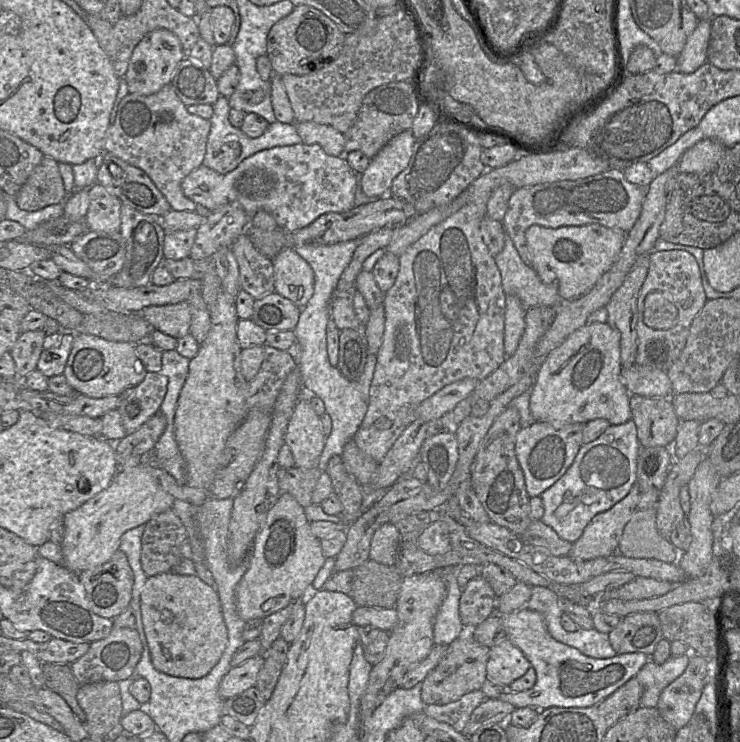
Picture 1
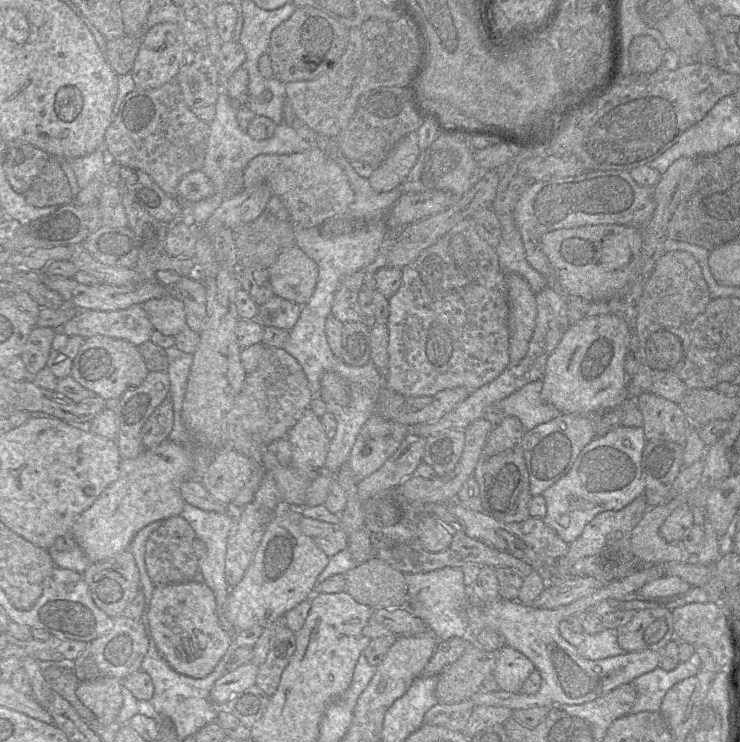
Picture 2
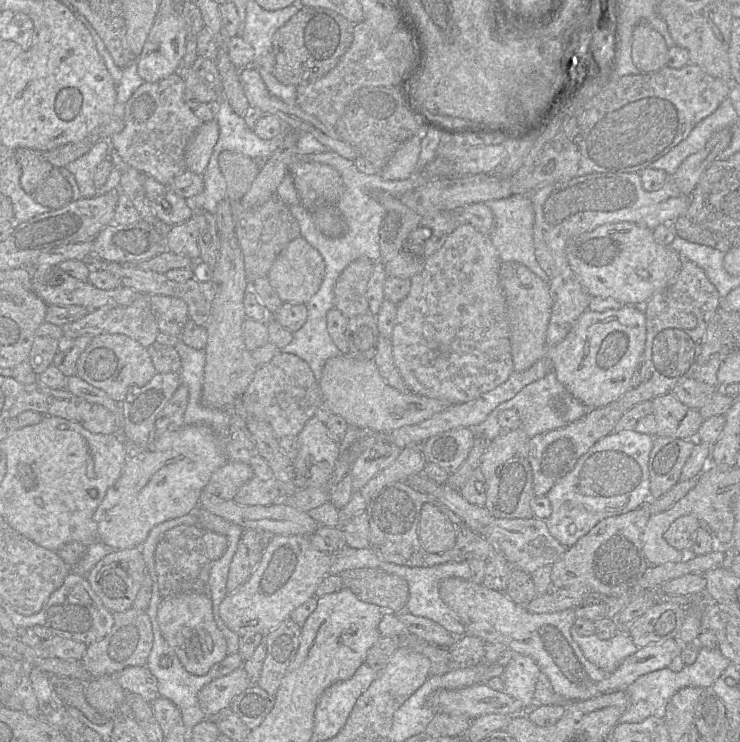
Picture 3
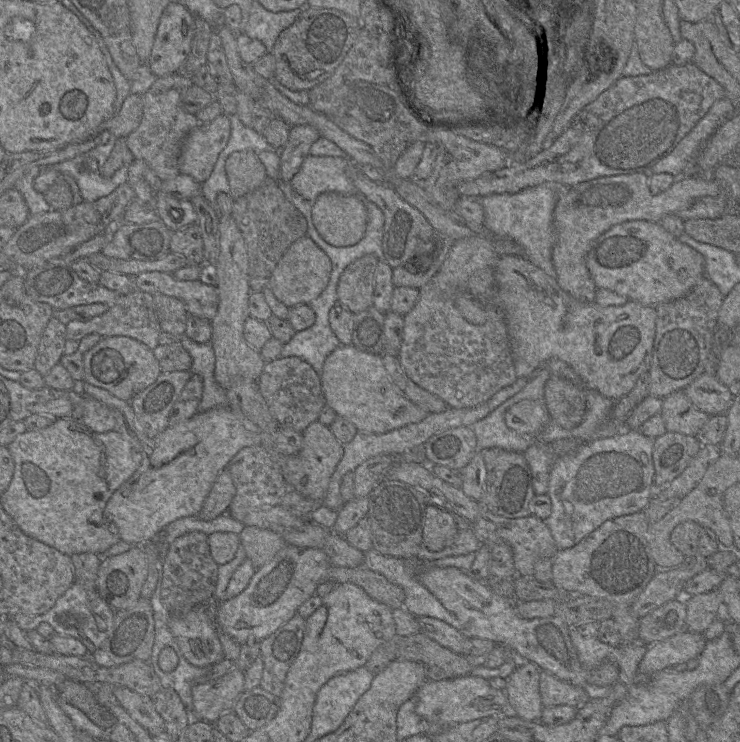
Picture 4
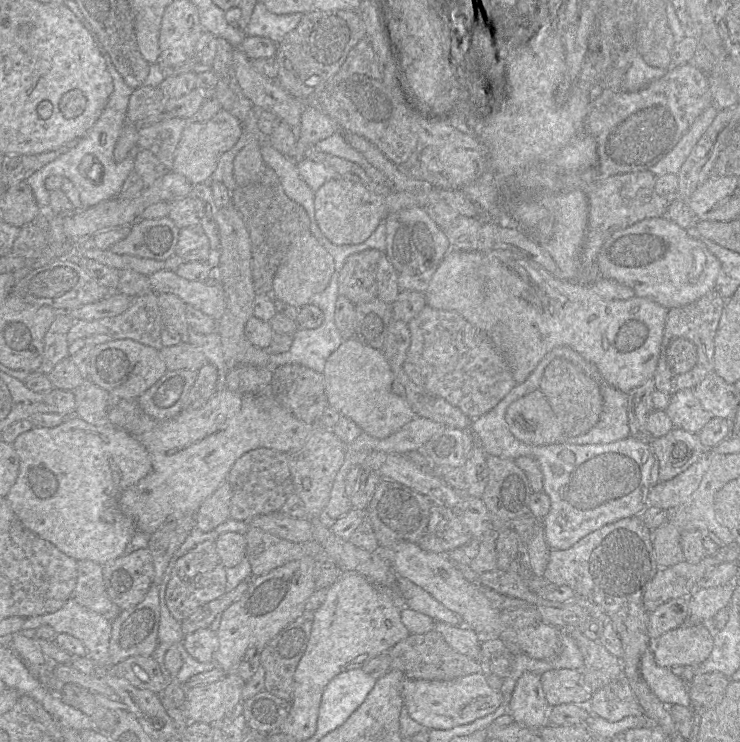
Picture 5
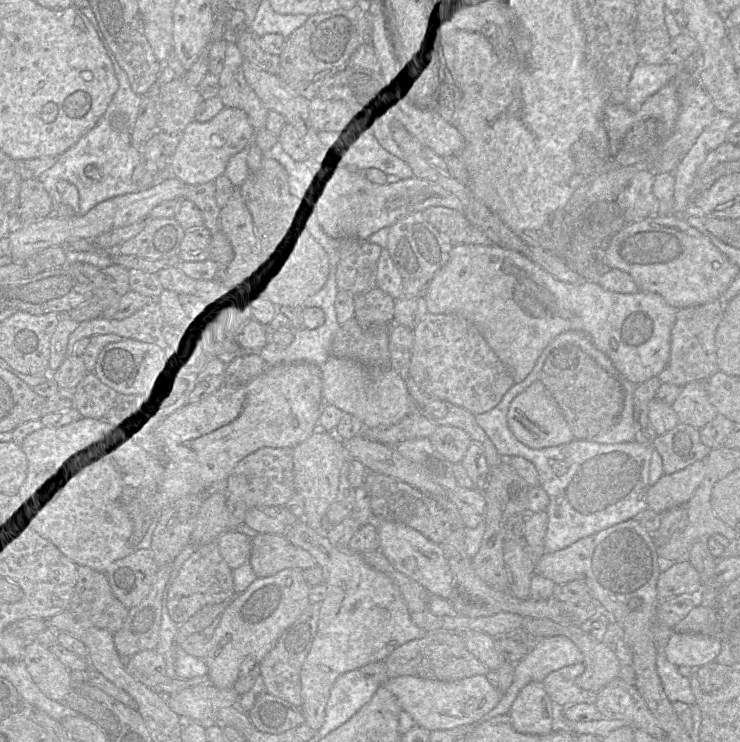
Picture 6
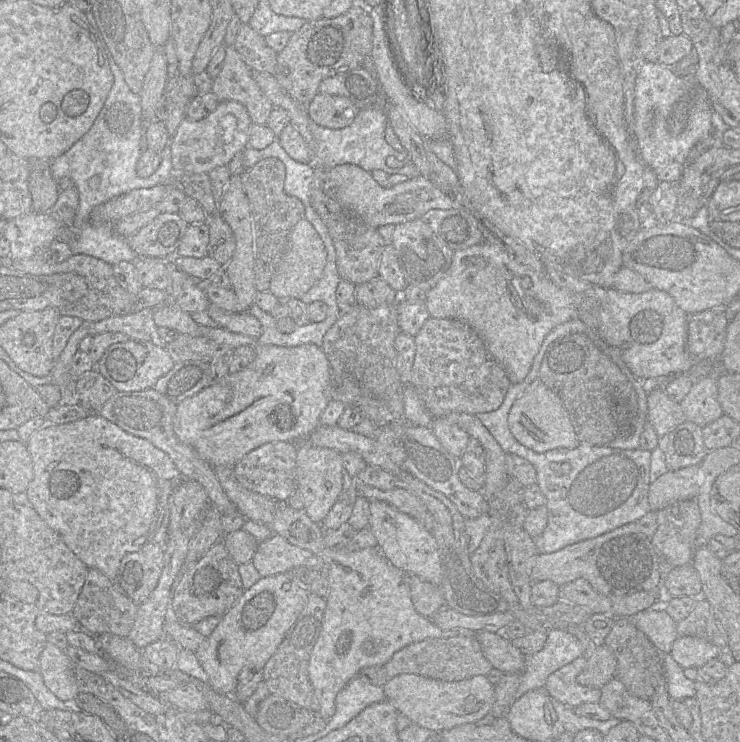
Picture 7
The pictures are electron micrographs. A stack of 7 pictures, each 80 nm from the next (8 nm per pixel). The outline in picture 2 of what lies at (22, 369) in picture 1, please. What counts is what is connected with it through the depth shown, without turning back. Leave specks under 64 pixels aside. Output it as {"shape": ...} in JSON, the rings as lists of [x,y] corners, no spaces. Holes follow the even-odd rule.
{"shape":[[[35,327],[29,334],[20,357],[30,377],[46,367],[55,335],[56,329],[50,327]]]}

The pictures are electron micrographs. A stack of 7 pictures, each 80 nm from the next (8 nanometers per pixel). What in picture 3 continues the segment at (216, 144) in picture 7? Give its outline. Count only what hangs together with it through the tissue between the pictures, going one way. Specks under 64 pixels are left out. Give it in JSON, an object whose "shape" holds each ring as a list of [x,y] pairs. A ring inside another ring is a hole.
{"shape":[[[216,120],[203,123],[195,132],[185,149],[187,170],[198,175],[204,174],[218,141],[219,132],[219,125]]]}

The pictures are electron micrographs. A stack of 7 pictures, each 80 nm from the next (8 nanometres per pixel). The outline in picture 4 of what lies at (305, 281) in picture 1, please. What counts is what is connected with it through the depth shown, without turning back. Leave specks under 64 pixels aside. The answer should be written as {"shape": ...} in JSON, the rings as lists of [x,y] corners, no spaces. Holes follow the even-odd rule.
{"shape":[[[307,235],[294,241],[276,265],[269,282],[274,295],[287,307],[309,304],[327,287],[332,271],[328,255]]]}

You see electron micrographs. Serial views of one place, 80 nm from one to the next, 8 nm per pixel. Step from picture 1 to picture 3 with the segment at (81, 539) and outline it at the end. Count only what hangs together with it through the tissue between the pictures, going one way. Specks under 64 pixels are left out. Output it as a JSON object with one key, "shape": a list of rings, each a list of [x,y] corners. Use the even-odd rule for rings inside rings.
{"shape":[[[185,425],[177,431],[157,436],[145,446],[124,441],[126,457],[122,474],[107,490],[93,515],[98,541],[115,551],[140,547],[156,525],[185,516],[198,508],[200,496],[212,474],[229,460],[224,441],[208,426]]]}

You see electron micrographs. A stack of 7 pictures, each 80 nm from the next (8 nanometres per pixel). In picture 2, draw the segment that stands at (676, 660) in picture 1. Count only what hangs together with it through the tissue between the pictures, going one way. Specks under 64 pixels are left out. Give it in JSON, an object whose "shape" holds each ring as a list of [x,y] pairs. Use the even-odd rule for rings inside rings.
{"shape":[[[694,652],[689,660],[680,662],[672,671],[666,671],[659,666],[639,676],[632,682],[636,689],[637,697],[630,713],[660,711],[668,690],[684,679],[696,675],[700,667],[700,657]]]}

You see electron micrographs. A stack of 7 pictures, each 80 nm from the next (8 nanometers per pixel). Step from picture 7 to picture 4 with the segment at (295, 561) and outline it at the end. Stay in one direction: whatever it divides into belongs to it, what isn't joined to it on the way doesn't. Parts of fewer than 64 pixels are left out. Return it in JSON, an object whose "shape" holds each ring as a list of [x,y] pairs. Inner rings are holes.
{"shape":[[[245,526],[239,537],[247,558],[256,569],[269,562],[287,545],[278,533],[255,526]]]}

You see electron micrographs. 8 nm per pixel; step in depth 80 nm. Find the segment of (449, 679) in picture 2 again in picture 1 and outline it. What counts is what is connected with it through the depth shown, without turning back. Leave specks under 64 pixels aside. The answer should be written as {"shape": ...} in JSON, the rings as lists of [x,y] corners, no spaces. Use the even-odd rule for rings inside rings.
{"shape":[[[464,627],[459,638],[451,642],[439,664],[422,682],[421,699],[425,705],[444,705],[459,700],[462,696],[480,690],[487,678],[486,666],[489,647],[478,643],[472,636],[474,628]]]}

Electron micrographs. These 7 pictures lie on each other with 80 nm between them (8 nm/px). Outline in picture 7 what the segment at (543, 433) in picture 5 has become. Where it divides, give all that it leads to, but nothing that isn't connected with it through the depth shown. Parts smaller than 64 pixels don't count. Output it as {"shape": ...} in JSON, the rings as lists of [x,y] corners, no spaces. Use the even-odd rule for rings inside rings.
{"shape":[[[540,378],[535,379],[513,403],[508,416],[508,425],[520,444],[537,453],[556,448],[574,449],[580,444],[561,399]]]}

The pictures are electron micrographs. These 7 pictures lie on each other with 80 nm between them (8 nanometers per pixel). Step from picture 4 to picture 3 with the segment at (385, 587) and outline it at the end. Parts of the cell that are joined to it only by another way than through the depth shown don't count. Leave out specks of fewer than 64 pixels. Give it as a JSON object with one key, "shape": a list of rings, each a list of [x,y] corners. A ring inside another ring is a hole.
{"shape":[[[358,568],[342,571],[343,587],[350,589],[361,601],[377,605],[392,613],[408,612],[408,584],[403,578],[380,568]]]}

